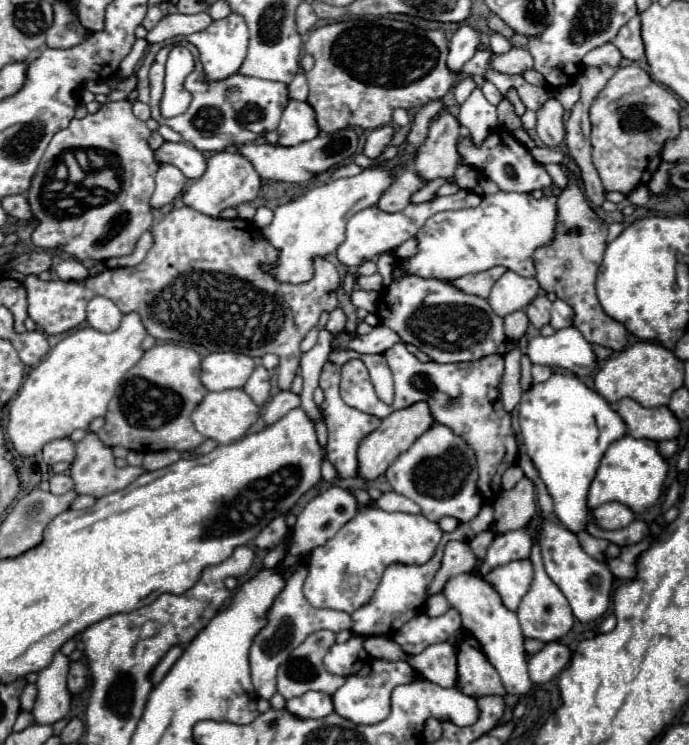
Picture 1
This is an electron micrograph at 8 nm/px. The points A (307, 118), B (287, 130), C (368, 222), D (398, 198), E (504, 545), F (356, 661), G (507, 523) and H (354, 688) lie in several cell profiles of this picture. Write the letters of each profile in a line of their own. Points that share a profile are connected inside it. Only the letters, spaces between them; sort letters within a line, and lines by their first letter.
A B
C
D
E
F
G
H

